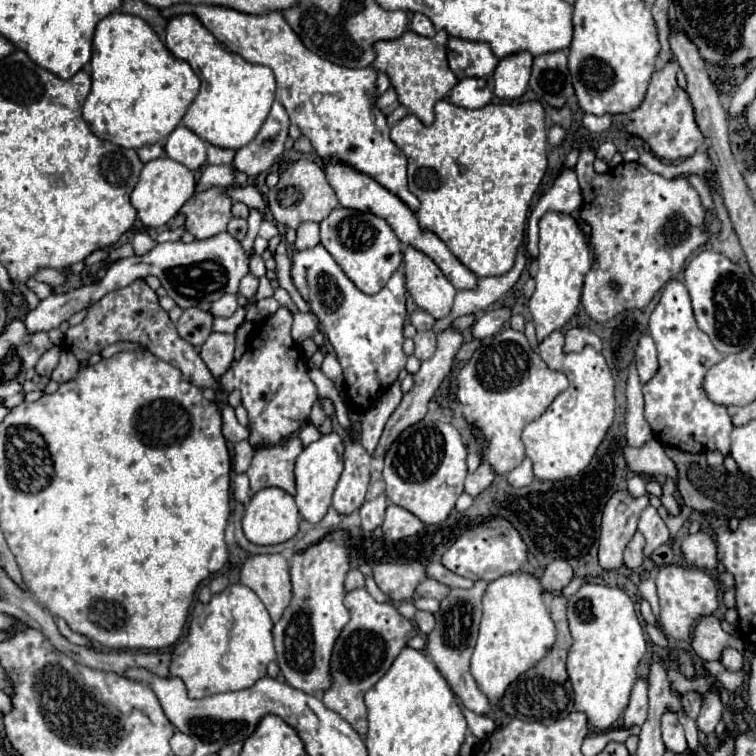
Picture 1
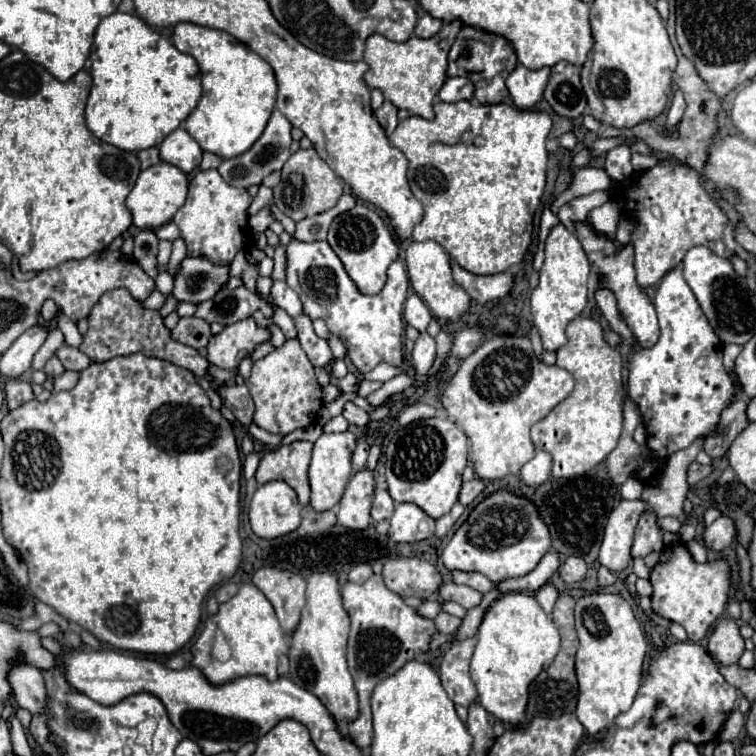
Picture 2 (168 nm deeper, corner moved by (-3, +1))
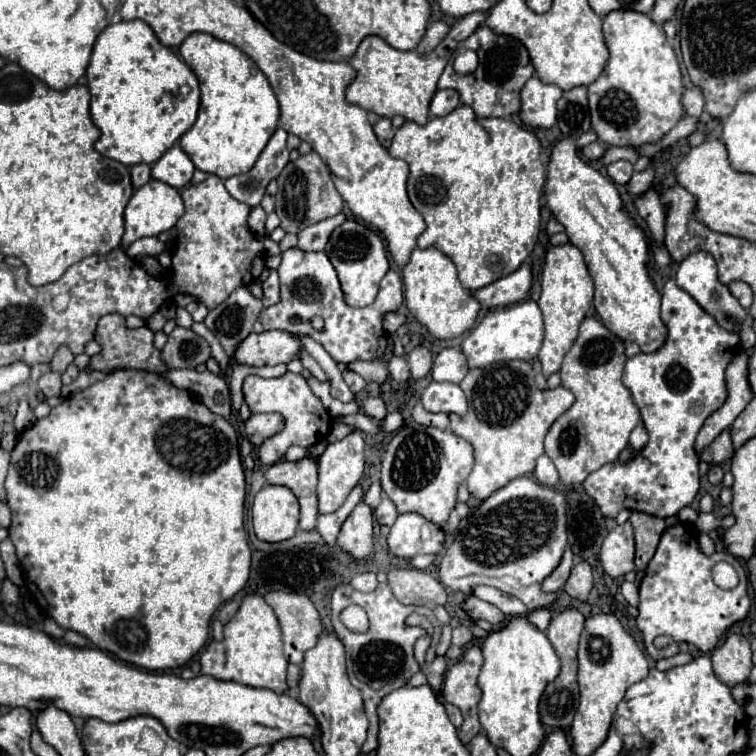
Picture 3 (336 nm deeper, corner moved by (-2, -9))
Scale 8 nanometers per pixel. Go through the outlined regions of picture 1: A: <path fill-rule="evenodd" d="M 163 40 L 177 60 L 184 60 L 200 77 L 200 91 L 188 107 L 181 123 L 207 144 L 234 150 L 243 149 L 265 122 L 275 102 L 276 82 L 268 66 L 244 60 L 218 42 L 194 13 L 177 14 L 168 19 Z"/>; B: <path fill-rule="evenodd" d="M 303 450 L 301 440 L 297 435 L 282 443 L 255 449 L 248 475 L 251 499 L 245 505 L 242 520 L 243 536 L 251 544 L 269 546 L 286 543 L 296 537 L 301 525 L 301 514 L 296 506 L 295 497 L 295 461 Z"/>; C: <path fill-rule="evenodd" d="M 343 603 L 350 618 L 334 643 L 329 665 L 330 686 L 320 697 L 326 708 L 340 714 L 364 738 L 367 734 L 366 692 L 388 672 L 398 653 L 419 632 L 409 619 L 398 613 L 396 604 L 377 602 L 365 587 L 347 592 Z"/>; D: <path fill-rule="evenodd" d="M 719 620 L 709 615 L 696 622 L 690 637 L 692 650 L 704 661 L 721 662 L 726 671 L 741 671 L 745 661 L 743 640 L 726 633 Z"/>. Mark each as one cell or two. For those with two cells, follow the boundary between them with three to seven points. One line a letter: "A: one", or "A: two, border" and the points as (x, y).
A: one
B: two, border (252, 494), (263, 487), (274, 486), (284, 489), (293, 497)
C: one
D: two, border (741, 651), (735, 647), (727, 646), (721, 652), (719, 660)

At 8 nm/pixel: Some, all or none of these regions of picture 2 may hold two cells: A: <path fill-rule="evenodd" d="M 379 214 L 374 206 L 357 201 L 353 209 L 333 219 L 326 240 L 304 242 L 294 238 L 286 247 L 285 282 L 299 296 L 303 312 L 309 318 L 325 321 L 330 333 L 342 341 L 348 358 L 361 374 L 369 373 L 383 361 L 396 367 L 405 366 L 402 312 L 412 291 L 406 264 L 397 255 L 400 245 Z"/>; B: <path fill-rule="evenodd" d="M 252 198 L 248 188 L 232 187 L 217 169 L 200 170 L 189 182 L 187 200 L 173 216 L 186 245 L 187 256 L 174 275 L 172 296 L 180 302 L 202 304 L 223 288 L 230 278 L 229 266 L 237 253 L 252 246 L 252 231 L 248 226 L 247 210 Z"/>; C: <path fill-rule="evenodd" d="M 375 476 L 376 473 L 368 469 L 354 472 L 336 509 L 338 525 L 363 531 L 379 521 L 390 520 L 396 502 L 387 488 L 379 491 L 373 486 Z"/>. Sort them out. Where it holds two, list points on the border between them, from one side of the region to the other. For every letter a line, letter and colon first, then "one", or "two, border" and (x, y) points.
A: two, border (326, 239), (362, 294), (378, 292), (386, 280), (386, 269), (400, 258)
B: two, border (187, 256), (205, 256), (215, 264), (228, 266)
C: two, border (376, 488), (373, 491), (373, 499), (369, 511), (371, 520), (374, 523)

